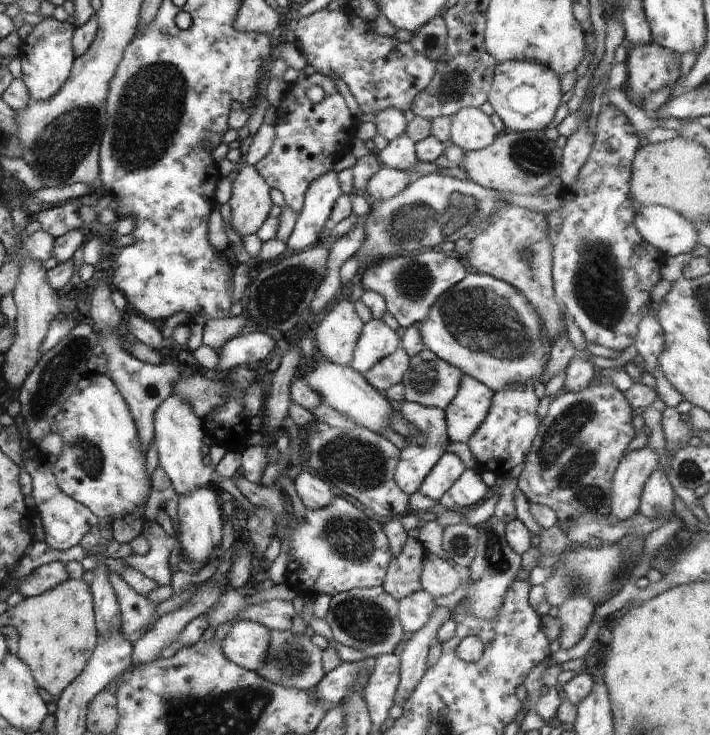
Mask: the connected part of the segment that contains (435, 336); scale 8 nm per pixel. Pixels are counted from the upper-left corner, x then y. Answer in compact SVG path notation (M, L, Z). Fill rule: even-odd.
M470 270L468 274L441 294L431 306L427 317L419 324L419 331L426 349L438 358L459 368L464 375L471 376L485 384L493 392L510 385L520 385L527 381L532 384L540 380L547 367L551 344L546 338L545 328L536 307L515 286L484 273Z

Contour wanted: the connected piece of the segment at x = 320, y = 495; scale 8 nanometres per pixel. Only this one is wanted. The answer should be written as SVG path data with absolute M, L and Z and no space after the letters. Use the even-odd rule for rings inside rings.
M302 471L293 483L300 500L307 509L326 506L335 497L324 480L313 473Z

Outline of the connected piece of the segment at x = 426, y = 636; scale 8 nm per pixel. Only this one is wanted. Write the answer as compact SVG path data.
M436 606L430 620L417 630L412 638L402 643L399 650L401 658L400 680L394 697L394 704L402 706L403 702L415 691L416 685L426 672L428 650L436 642L438 629L448 619L450 608Z

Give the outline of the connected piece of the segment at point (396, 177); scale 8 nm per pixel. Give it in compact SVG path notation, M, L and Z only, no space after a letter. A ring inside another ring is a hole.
M381 166L368 181L367 192L375 201L387 201L400 194L411 182L406 171Z

